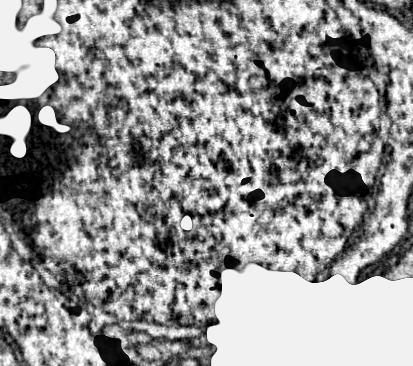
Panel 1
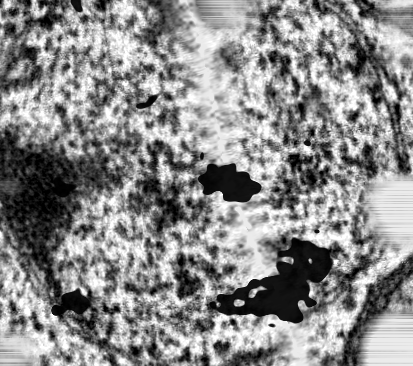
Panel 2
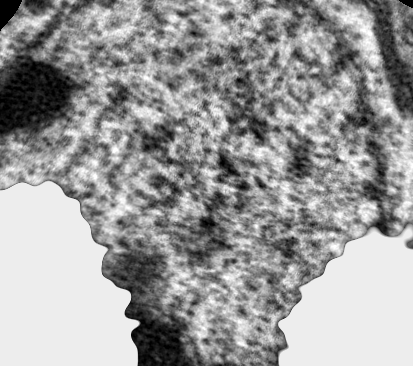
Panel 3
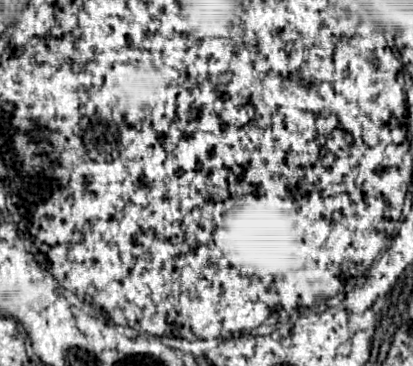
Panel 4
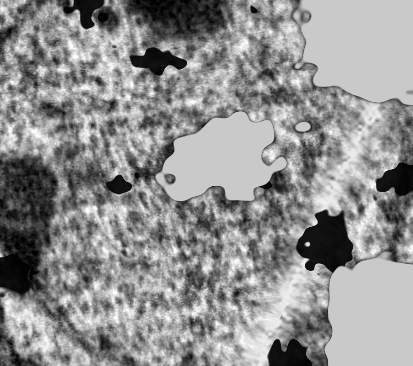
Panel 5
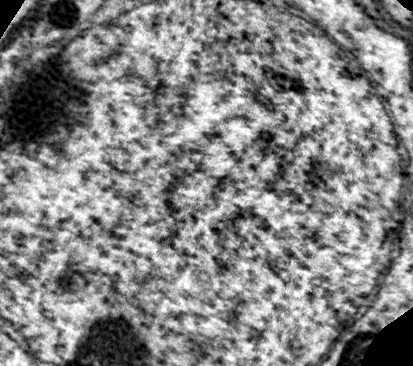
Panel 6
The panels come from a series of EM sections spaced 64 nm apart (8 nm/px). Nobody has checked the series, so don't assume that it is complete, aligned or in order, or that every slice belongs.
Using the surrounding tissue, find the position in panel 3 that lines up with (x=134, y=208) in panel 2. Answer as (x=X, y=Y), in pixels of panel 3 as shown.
(x=193, y=258)

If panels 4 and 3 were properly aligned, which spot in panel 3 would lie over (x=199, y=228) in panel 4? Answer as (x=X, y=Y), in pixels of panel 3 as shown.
(x=270, y=227)

